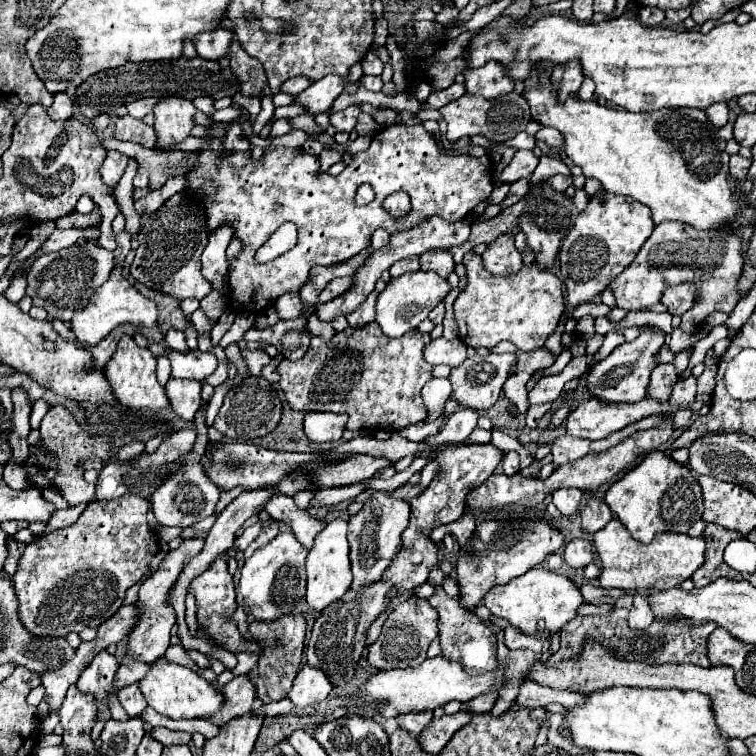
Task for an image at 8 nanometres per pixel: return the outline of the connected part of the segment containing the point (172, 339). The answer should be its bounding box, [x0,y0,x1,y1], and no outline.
[165,329,187,351]

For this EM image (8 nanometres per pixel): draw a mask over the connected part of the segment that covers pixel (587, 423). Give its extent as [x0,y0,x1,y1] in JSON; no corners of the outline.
[565,399,677,441]

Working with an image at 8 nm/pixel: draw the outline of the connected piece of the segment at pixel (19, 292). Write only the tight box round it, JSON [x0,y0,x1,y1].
[5,275,27,303]

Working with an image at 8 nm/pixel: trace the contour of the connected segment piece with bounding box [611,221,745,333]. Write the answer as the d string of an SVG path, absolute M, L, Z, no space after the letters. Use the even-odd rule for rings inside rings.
M663 221L655 227L633 263L625 267L615 281L611 281L611 289L617 299L617 307L625 311L647 311L649 307L661 303L667 287L681 283L695 285L695 303L681 317L681 329L685 333L695 333L705 323L707 315L715 311L733 311L741 297L739 279L743 265L741 245L737 245L737 237L733 237L733 233L721 233L721 229L717 229L717 233L705 233L691 229L689 225L681 225L679 221Z

